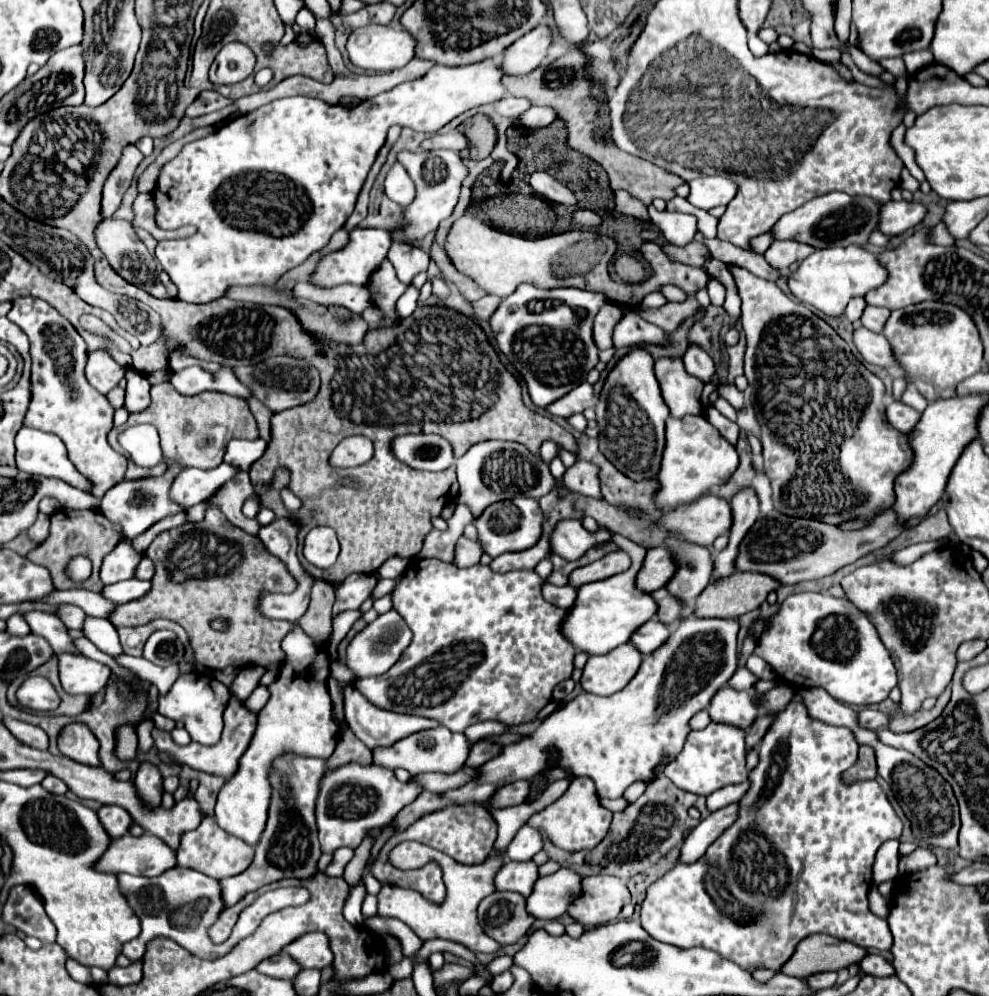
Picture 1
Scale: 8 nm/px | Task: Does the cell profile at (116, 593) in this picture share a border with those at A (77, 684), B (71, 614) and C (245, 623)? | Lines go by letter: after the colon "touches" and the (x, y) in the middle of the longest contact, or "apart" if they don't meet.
A: apart
B: apart
C: touches (138, 597)

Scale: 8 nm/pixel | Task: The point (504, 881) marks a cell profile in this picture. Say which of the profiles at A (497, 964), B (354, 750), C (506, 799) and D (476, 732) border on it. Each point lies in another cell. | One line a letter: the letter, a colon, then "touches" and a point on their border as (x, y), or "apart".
A: apart
B: apart
C: apart
D: apart

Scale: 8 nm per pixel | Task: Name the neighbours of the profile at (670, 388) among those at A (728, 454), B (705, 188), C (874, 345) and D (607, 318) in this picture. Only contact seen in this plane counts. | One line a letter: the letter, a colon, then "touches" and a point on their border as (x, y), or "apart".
A: touches (686, 415)
B: apart
C: apart
D: apart

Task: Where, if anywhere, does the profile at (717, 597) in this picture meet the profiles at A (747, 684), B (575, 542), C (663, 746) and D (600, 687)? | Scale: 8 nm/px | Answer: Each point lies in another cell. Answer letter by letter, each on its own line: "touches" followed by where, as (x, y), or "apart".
A: apart
B: apart
C: touches (713, 617)
D: apart

